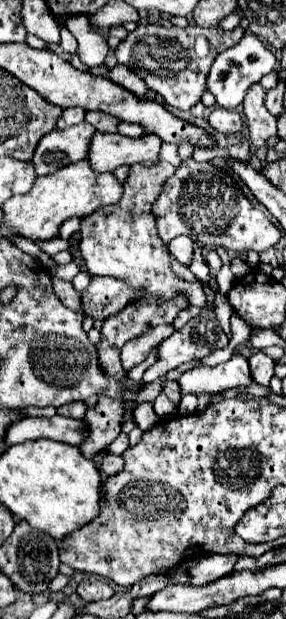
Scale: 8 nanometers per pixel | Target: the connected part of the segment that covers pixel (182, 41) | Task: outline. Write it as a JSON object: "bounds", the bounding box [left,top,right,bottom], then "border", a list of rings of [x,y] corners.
{"bounds":[115,25,245,111],"border":[[[139,25],[133,33],[127,35],[115,49],[115,57],[121,65],[127,65],[133,73],[137,73],[149,89],[159,93],[167,105],[189,111],[195,103],[201,101],[201,95],[207,91],[207,75],[215,61],[215,55],[225,51],[229,45],[237,43],[245,31],[243,27],[235,27],[233,31],[223,31],[217,27],[217,31],[211,31],[207,45],[195,47],[197,37],[195,27],[179,29],[179,27],[157,27],[157,25]]]}

